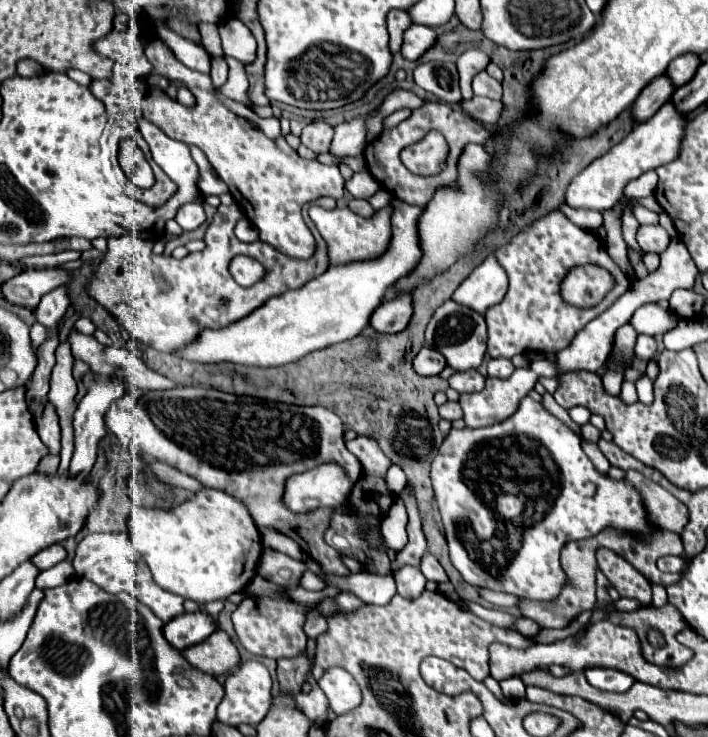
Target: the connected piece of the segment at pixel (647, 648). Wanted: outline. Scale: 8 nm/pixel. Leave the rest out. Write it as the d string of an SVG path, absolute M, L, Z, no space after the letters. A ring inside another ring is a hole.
M669 603L661 608L648 607L632 612L616 611L610 617L606 617L606 621L635 630L640 639L642 654L646 659L648 659L650 651L654 651L654 648L647 640L649 629L656 628L664 636L662 629L666 625L686 625L686 628L688 628L688 624L681 613Z

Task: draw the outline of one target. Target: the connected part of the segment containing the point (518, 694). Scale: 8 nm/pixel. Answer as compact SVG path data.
M520 677L504 679L504 681L500 681L500 687L502 687L502 693L504 693L508 699L522 699L522 697L524 697L524 689L526 689L526 685L522 683Z

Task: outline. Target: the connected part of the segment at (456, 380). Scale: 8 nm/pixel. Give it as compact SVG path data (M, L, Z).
M476 369L474 371L464 371L464 373L454 373L448 383L452 389L458 393L468 393L468 391L482 391L484 389L486 377L482 377Z

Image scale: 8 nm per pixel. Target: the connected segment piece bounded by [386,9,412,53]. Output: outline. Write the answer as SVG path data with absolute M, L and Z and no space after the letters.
M390 9L386 15L386 25L388 25L388 33L390 33L390 51L400 51L402 45L402 31L412 25L412 21L406 17L404 11L400 9Z

